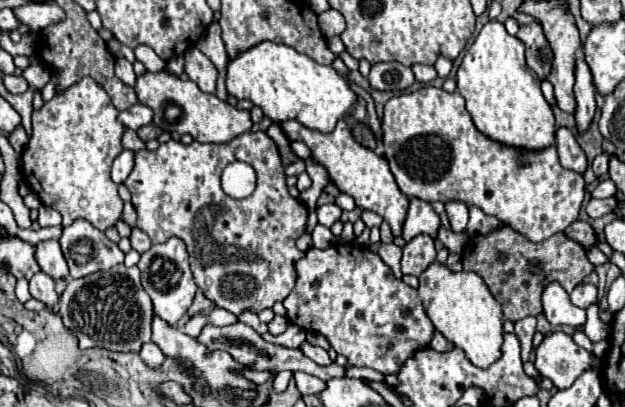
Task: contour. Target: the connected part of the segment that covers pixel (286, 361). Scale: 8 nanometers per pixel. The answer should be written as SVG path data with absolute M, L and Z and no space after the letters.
M238 322L232 326L224 326L224 328L216 328L216 326L206 326L202 330L202 334L198 336L200 342L206 342L206 346L210 346L210 350L214 350L214 346L218 346L220 350L228 350L234 358L238 358L238 362L254 362L254 370L272 370L274 374L280 370L302 370L306 374L312 374L320 380L330 380L330 378L342 378L346 374L344 366L338 364L330 364L330 366L314 366L314 362L310 358L306 358L298 348L284 348L278 344L270 344L266 340L262 340L260 334L256 334L250 326Z

